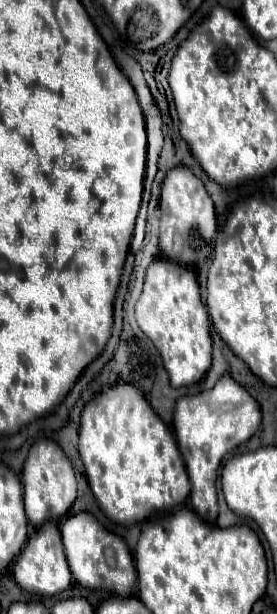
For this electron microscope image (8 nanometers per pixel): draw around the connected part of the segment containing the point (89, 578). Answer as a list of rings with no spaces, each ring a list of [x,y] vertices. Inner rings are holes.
[[[79,512],[79,514],[69,516],[61,524],[61,540],[65,546],[69,568],[73,572],[73,578],[77,580],[77,584],[81,584],[83,588],[89,588],[89,590],[109,590],[109,592],[115,592],[119,596],[129,596],[135,590],[137,572],[135,572],[133,558],[129,554],[127,544],[123,540],[119,540],[113,532],[105,530],[93,514]],[[117,542],[121,542],[121,546]],[[105,546],[113,546],[113,550],[117,552],[115,568],[109,568],[105,562],[105,554],[103,554]]]

